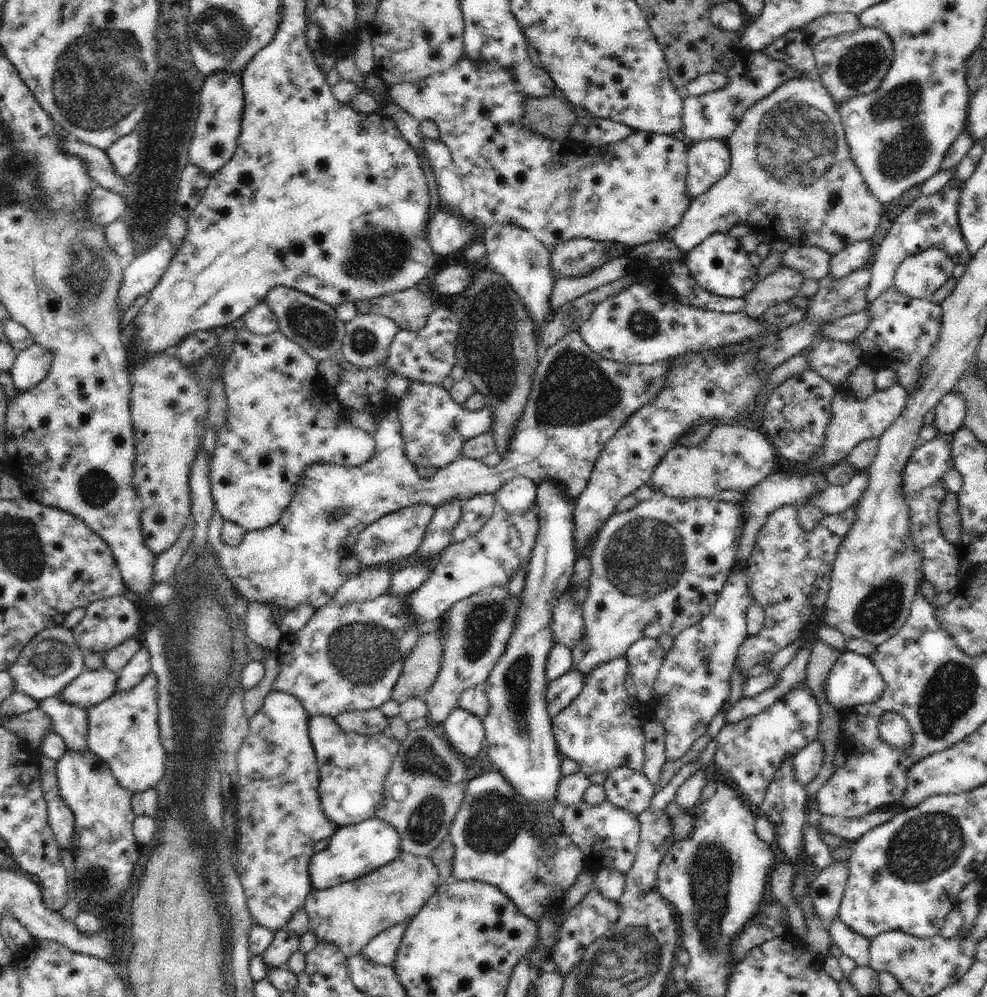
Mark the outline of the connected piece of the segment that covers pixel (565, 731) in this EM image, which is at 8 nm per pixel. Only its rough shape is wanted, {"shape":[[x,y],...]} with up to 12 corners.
{"shape":[[618,657],[551,718],[587,777],[643,769],[644,723]]}

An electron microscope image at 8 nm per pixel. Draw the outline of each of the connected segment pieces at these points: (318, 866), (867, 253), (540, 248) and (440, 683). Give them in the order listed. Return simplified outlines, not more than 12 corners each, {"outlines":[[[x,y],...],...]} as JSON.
{"outlines":[[[372,817],[342,827],[309,862],[312,891],[362,878],[400,854]],[[872,240],[858,241],[832,256],[829,276],[843,279],[871,258]],[[513,224],[481,237],[490,264],[512,285],[536,328],[555,283],[550,250]],[[521,596],[451,606],[440,672],[420,696],[442,724],[505,651]]]}

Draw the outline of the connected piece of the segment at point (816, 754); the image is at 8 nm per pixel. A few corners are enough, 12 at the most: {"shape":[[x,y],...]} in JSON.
{"shape":[[815,739],[791,758],[795,779],[806,788],[823,763]]}

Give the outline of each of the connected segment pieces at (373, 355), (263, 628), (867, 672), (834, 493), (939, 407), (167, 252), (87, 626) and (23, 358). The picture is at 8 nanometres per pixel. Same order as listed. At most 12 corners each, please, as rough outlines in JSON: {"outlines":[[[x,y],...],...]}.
{"outlines":[[[358,313],[346,323],[342,358],[375,369],[399,326]],[[256,601],[242,616],[250,640],[276,651],[284,634]],[[842,653],[825,682],[837,711],[873,705],[885,691],[874,663]],[[869,470],[844,486],[831,485],[806,505],[825,515],[858,503],[869,485]],[[946,393],[935,406],[937,435],[953,435],[963,426],[963,396]],[[166,237],[125,261],[117,294],[122,313],[151,292],[174,254]],[[130,595],[89,604],[72,630],[79,649],[107,652],[136,636]],[[38,343],[18,352],[9,373],[29,391],[46,378],[53,356]]]}

